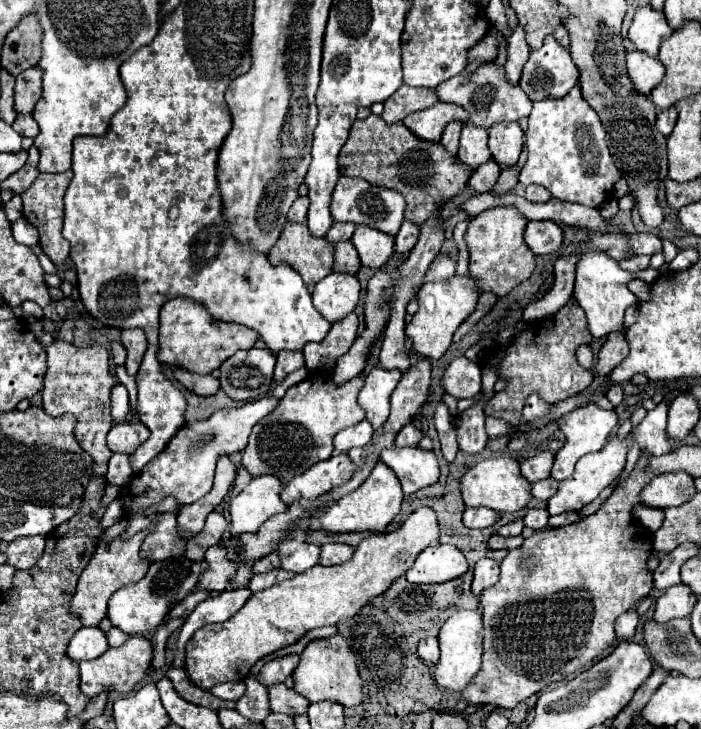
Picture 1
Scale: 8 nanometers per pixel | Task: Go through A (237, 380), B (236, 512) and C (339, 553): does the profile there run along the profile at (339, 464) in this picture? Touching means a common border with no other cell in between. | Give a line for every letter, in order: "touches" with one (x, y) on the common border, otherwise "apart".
A: apart
B: touches (281, 498)
C: apart

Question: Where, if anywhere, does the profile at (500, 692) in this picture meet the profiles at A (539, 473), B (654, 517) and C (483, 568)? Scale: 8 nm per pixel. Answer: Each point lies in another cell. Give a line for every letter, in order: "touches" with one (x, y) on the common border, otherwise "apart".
A: apart
B: touches (638, 521)
C: touches (494, 583)

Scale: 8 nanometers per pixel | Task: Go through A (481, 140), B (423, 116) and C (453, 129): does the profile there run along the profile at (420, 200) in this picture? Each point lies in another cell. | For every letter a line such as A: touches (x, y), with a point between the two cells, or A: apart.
A: touches (464, 162)
B: touches (417, 136)
C: touches (447, 149)

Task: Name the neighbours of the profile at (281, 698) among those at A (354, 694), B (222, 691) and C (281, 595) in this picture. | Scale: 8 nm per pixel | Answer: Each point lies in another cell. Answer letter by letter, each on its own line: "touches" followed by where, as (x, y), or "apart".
A: touches (302, 695)
B: apart
C: apart

